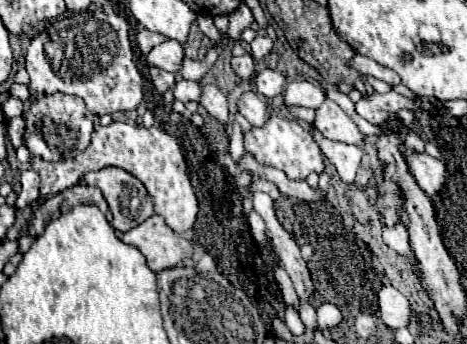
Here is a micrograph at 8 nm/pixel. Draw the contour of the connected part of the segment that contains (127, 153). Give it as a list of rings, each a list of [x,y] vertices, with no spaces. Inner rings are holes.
[[[111,123],[109,127],[97,127],[91,135],[89,147],[67,161],[43,161],[41,157],[31,155],[31,151],[25,145],[19,145],[17,161],[21,171],[33,169],[35,173],[39,173],[41,197],[49,197],[77,185],[77,179],[87,171],[97,171],[101,167],[115,165],[129,171],[145,185],[147,193],[153,199],[155,213],[161,215],[175,233],[189,231],[195,225],[199,213],[199,203],[187,175],[187,165],[181,145],[173,135],[165,133],[159,127],[147,129],[143,125],[131,125],[131,123]]]

